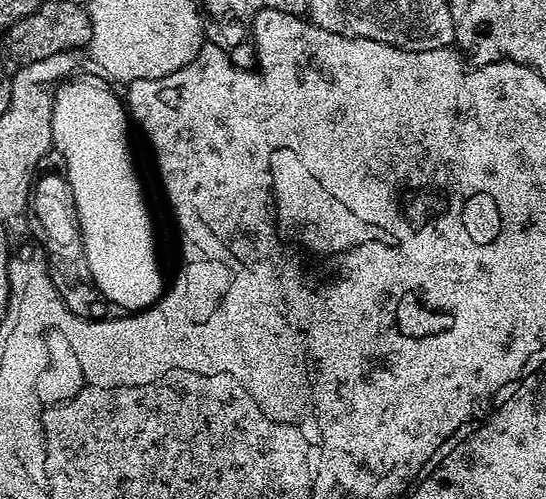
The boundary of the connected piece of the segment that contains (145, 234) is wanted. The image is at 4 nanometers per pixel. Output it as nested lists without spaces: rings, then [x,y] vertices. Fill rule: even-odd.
[[[70,78],[61,81],[57,85],[56,91],[53,93],[52,98],[52,110],[51,110],[51,134],[53,149],[64,158],[64,162],[68,168],[68,179],[66,179],[67,185],[69,185],[74,194],[79,223],[81,224],[81,234],[83,240],[83,259],[86,260],[87,265],[90,266],[91,276],[95,280],[95,284],[100,290],[102,290],[104,296],[117,308],[126,312],[144,311],[145,308],[149,308],[156,303],[163,295],[166,280],[162,278],[162,268],[158,260],[158,238],[154,232],[154,222],[152,220],[152,214],[148,206],[148,200],[145,196],[146,190],[144,188],[144,182],[142,180],[142,174],[138,170],[136,164],[136,158],[132,150],[132,144],[130,142],[130,132],[128,130],[128,124],[130,128],[130,116],[127,112],[125,103],[106,87],[88,79],[88,78]]]

